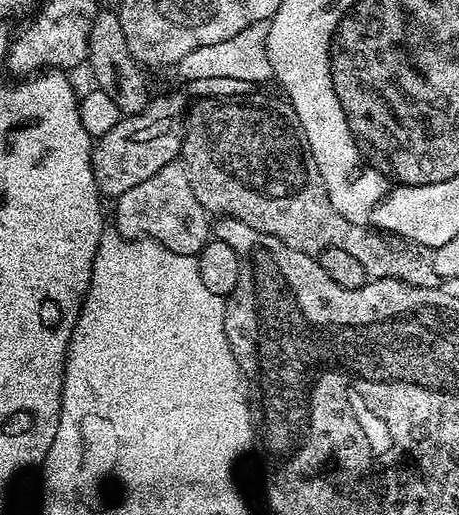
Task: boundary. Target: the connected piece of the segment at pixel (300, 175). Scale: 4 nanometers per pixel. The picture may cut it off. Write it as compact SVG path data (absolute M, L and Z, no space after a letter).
M248 92L241 98L204 97L202 100L199 100L196 106L194 103L188 109L183 132L181 162L182 165L187 167L187 175L193 184L193 196L197 196L197 200L206 208L208 215L236 218L237 220L241 220L241 224L249 224L249 228L257 228L257 232L265 232L269 236L277 236L289 248L297 248L297 252L305 252L312 256L320 255L323 250L330 246L341 248L342 251L349 252L354 259L358 259L358 263L365 268L368 279L371 280L392 278L393 280L401 280L410 286L420 286L421 288L429 288L430 286L438 287L441 279L439 279L436 270L433 268L432 247L419 246L416 242L410 242L409 239L403 238L399 234L388 234L369 226L353 224L353 220L345 220L345 216L341 216L341 212L337 212L337 208L333 208L333 204L329 200L329 192L325 188L325 180L321 180L321 172L313 160L311 150L307 147L307 138L303 134L297 112L293 109L290 102L284 100L282 97L279 98L270 98L267 94L254 94L254 92Z

